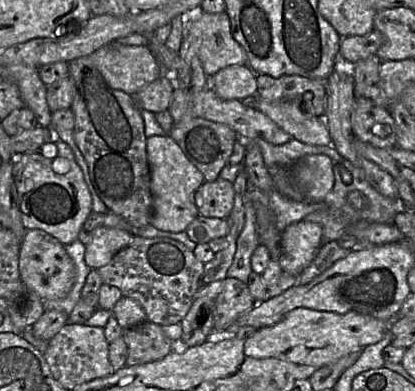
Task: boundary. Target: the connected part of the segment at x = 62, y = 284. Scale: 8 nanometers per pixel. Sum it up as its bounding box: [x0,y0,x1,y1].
[18,229,76,300]

